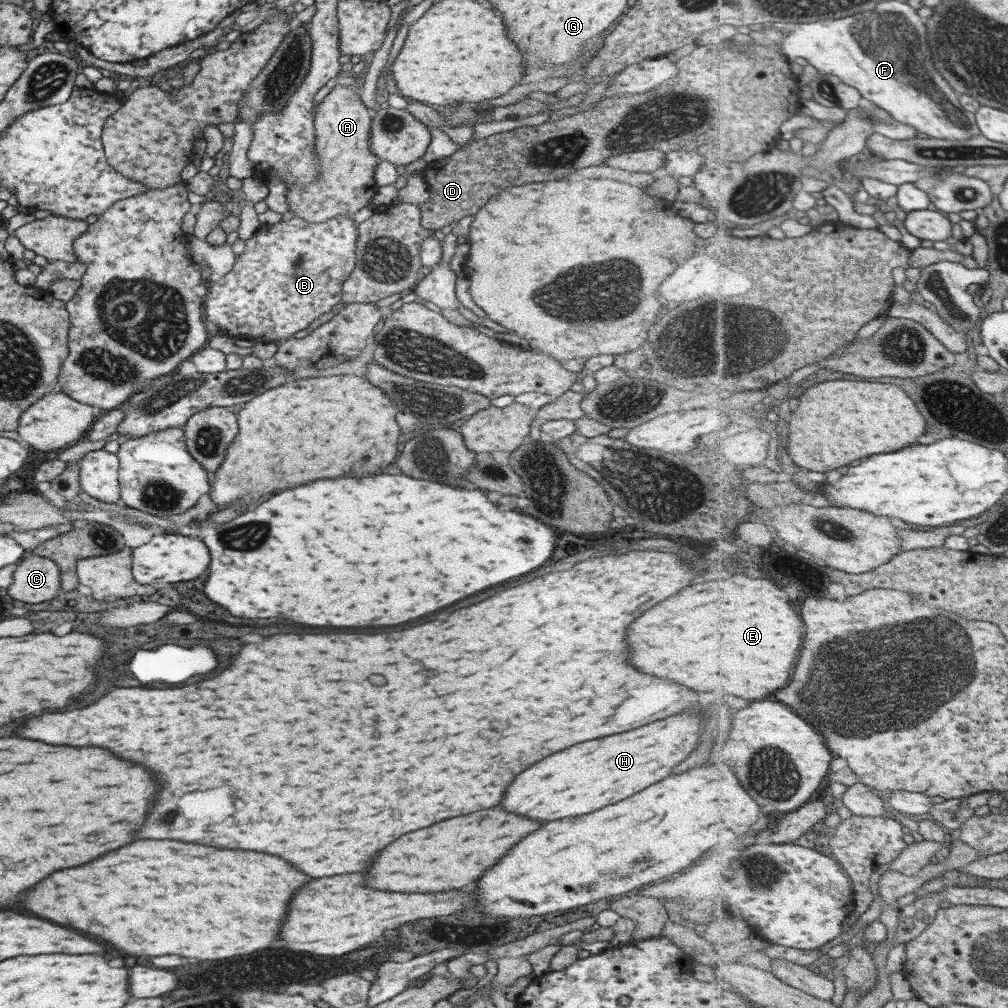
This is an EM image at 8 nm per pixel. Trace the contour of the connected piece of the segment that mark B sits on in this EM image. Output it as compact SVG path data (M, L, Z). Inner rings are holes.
M337 215L326 222L317 224L307 223L301 218L293 217L285 222L277 222L273 225L263 225L255 232L247 241L245 241L244 250L239 257L234 259L234 264L229 273L223 277L212 278L212 283L207 288L206 295L202 299L202 314L205 323L208 327L218 329L223 335L231 338L246 338L246 343L254 342L281 342L297 333L299 330L306 328L306 326L315 320L320 314L329 311L331 306L335 306L340 302L341 285L344 278L347 278L351 270L355 268L355 242L357 242L357 223L353 222L352 216Z

